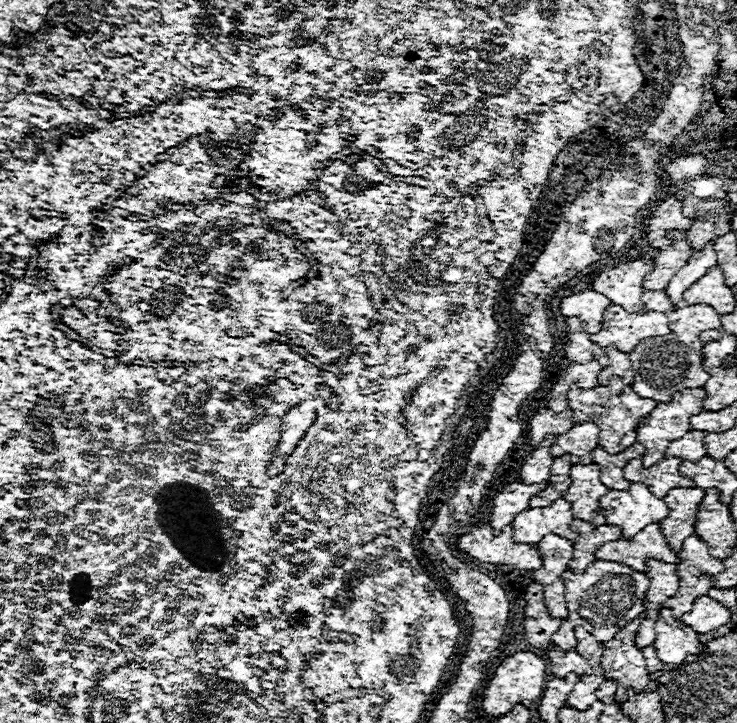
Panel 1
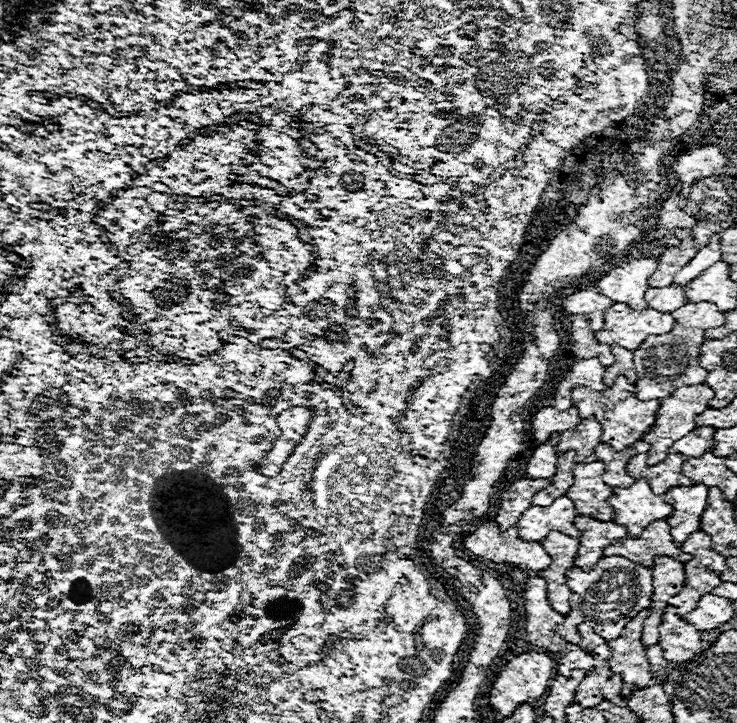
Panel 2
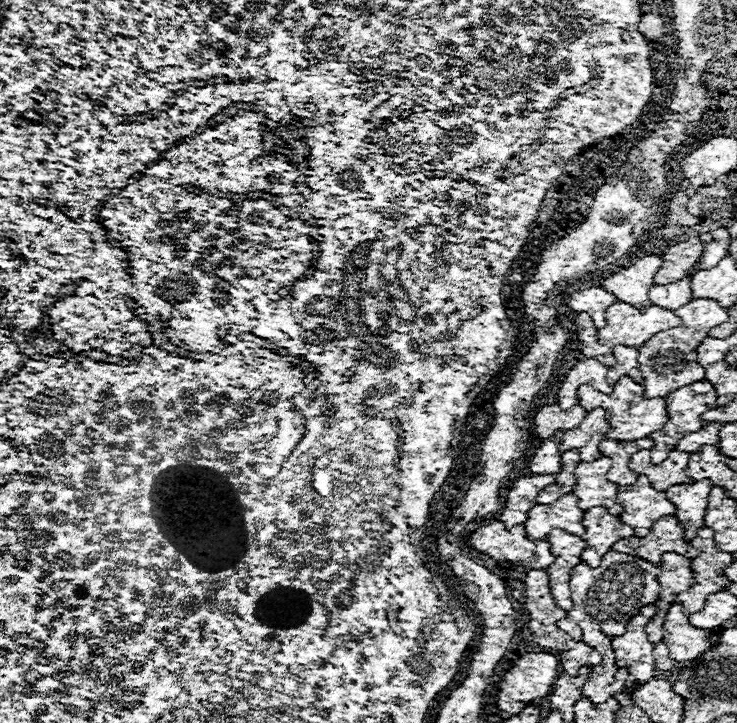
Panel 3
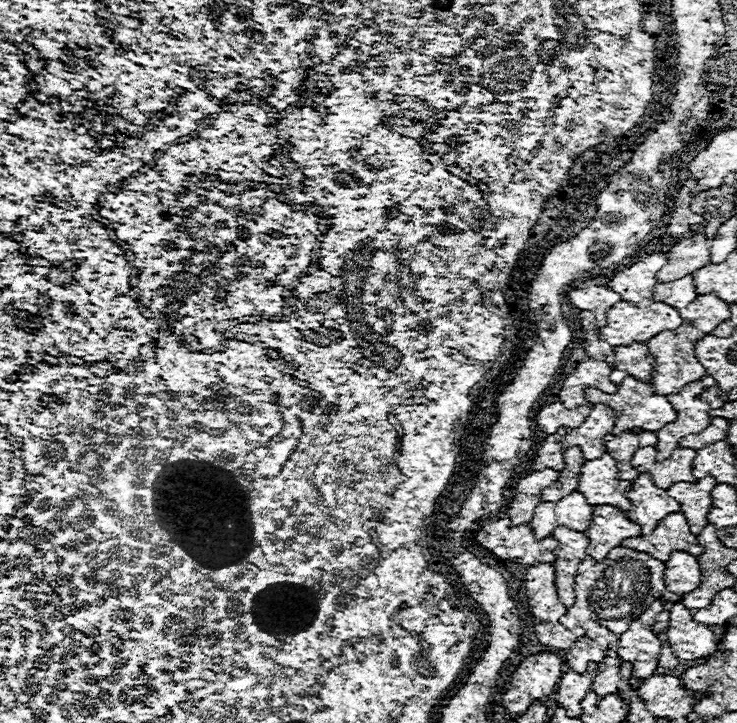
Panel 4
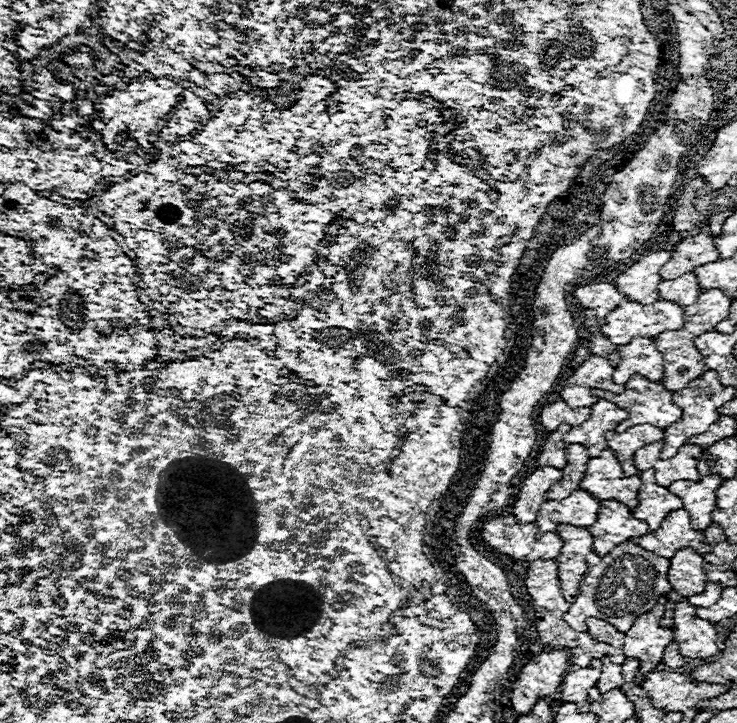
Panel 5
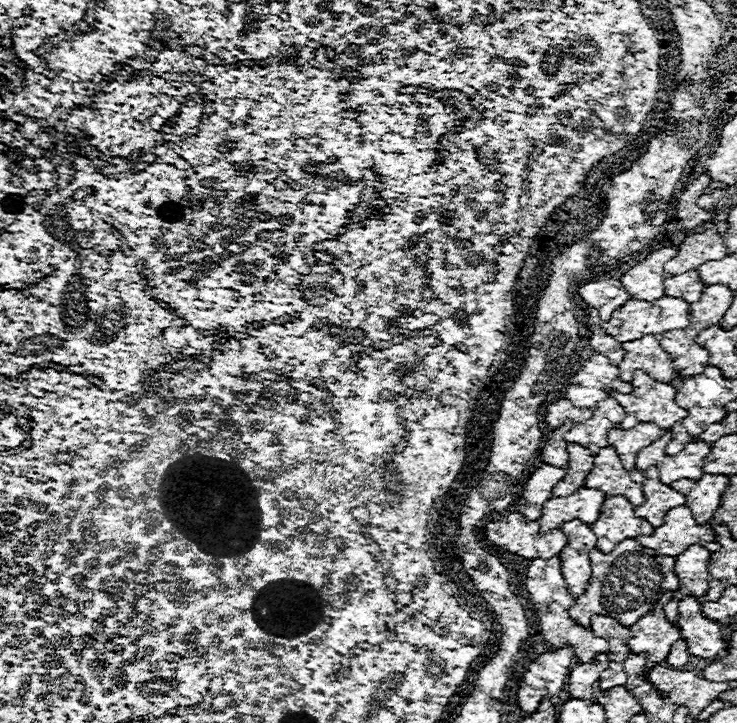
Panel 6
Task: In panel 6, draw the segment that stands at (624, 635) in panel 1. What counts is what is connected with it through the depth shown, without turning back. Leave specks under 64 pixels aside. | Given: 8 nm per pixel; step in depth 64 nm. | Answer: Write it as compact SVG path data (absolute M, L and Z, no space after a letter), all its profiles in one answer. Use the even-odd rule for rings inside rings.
M664 610L660 612L648 612L644 618L640 618L636 624L630 626L632 638L628 640L628 648L632 654L646 652L646 672L652 670L652 666L662 664L668 656L670 646L680 640L680 630L676 624L668 622L664 616Z

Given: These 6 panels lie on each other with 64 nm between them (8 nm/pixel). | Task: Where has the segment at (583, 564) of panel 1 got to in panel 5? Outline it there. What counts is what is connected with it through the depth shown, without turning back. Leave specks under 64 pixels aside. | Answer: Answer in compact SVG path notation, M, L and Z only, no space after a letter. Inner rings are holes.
M610 500L610 502L600 502L596 522L588 528L588 532L594 538L592 552L596 552L598 556L606 556L616 544L628 538L644 536L648 532L648 526L646 522L632 518L630 508Z

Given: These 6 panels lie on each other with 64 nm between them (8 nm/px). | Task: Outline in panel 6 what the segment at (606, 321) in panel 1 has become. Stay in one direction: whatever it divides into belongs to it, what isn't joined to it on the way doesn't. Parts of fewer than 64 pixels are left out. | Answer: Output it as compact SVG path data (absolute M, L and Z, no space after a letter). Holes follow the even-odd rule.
M660 298L656 302L640 302L640 300L628 300L624 306L620 306L620 310L616 310L616 314L612 314L612 318L608 322L602 322L600 326L604 328L606 334L614 336L618 342L630 342L636 338L642 338L646 334L662 334L668 330L678 330L688 326L688 304L684 300L678 298Z

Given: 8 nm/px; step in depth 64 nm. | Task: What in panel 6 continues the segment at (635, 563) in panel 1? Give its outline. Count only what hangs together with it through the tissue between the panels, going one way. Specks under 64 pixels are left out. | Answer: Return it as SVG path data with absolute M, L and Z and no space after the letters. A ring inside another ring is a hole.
M688 506L668 510L668 514L664 516L664 524L656 528L648 538L636 538L636 542L660 556L678 556L694 544L704 546L710 552L716 552L720 548L714 542L712 524L698 526Z

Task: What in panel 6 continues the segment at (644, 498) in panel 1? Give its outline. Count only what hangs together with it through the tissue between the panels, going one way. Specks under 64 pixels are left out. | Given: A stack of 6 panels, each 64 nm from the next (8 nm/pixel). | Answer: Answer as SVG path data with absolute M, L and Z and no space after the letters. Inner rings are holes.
M656 466L644 470L644 498L644 506L636 506L634 514L636 518L644 518L646 522L650 522L654 528L662 524L662 518L670 508L686 504L686 498L682 494L658 480Z

